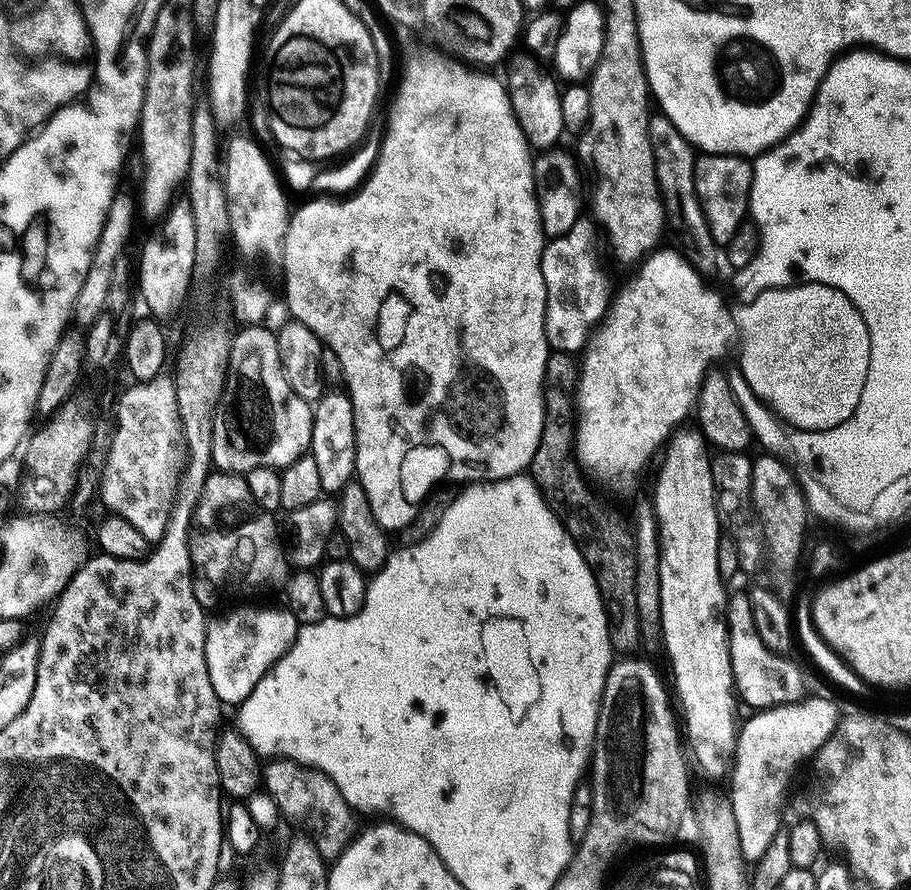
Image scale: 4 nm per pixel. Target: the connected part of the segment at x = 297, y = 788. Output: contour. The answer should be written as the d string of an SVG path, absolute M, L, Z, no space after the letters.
M269 759L262 768L262 788L276 802L281 817L297 824L300 827L297 829L303 830L312 840L325 862L335 862L357 835L356 809L348 805L346 798L342 798L338 786L334 786L334 782L316 768L307 768L297 760Z

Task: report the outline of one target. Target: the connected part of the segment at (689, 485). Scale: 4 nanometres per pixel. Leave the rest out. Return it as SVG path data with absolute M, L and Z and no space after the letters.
M681 430L673 431L666 441L666 447L663 449L664 461L660 464L660 469L656 472L656 489L650 494L650 501L652 508L656 515L656 528L657 528L657 538L660 541L660 572L661 572L661 620L660 620L660 633L662 635L662 644L664 642L665 648L668 650L668 656L672 659L672 674L676 678L676 692L680 698L681 704L684 706L684 722L682 718L682 726L686 731L686 736L692 740L692 744L696 750L696 756L700 760L701 764L704 766L705 770L710 772L714 776L725 775L726 769L733 763L734 757L736 756L736 737L738 735L738 719L736 720L736 704L738 705L737 697L734 695L734 685L732 683L732 667L730 666L730 648L728 646L728 621L726 619L726 588L725 581L720 580L718 572L718 546L720 539L722 537L722 529L720 527L720 519L716 513L716 491L714 490L714 478L712 477L712 462L709 453L704 453L704 448L706 449L706 441L703 436L700 435L699 431L692 430L692 432L680 432Z

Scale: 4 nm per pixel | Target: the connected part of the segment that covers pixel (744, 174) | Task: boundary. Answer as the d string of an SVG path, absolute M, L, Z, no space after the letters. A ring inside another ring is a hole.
M705 152L694 162L694 190L710 230L710 238L718 246L727 246L740 224L749 215L748 195L752 185L752 160L743 156L731 156L725 152Z

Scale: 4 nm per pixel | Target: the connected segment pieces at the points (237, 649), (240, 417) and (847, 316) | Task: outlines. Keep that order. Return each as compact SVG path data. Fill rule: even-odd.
M287 607L280 608L236 608L217 620L206 624L206 666L214 694L218 694L221 705L239 706L258 686L258 682L273 664L288 653L294 642L298 625L294 614Z
M250 324L241 327L241 332L237 331L233 335L224 389L220 400L216 403L216 412L212 415L212 463L221 472L237 474L263 466L282 470L280 508L285 513L291 514L302 506L310 506L310 502L321 499L322 496L322 481L318 475L318 466L314 463L311 454L305 454L312 443L313 405L307 400L298 398L298 394L290 390L290 382L286 382L286 374L282 370L282 358L278 354L276 332L266 327Z
M808 282L792 285L788 288L768 288L762 294L742 302L732 313L733 327L736 329L738 344L740 340L740 370L748 389L761 403L767 404L769 409L776 413L777 417L793 428L808 429L811 432L818 430L833 429L841 425L857 409L858 399L861 398L862 387L866 382L866 371L869 370L870 362L870 336L862 316L850 302L849 296L840 290L820 282Z

